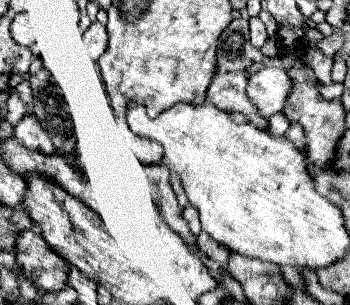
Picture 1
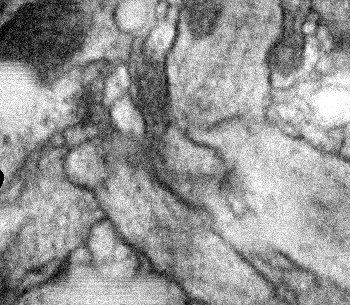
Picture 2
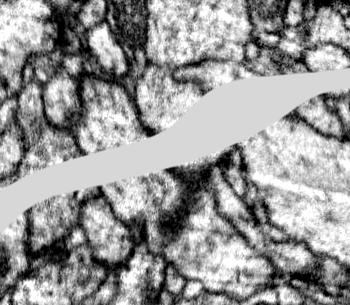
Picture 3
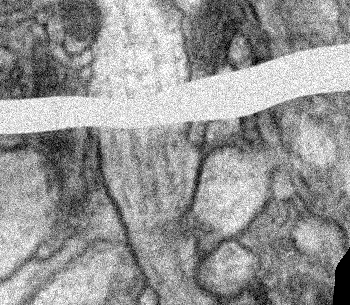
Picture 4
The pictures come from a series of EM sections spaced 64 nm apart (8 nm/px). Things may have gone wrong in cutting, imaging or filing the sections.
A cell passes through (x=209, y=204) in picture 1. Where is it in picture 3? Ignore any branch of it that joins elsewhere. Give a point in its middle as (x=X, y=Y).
(x=325, y=198)

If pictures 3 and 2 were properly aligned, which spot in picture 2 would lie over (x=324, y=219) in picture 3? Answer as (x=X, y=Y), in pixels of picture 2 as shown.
(x=327, y=240)

